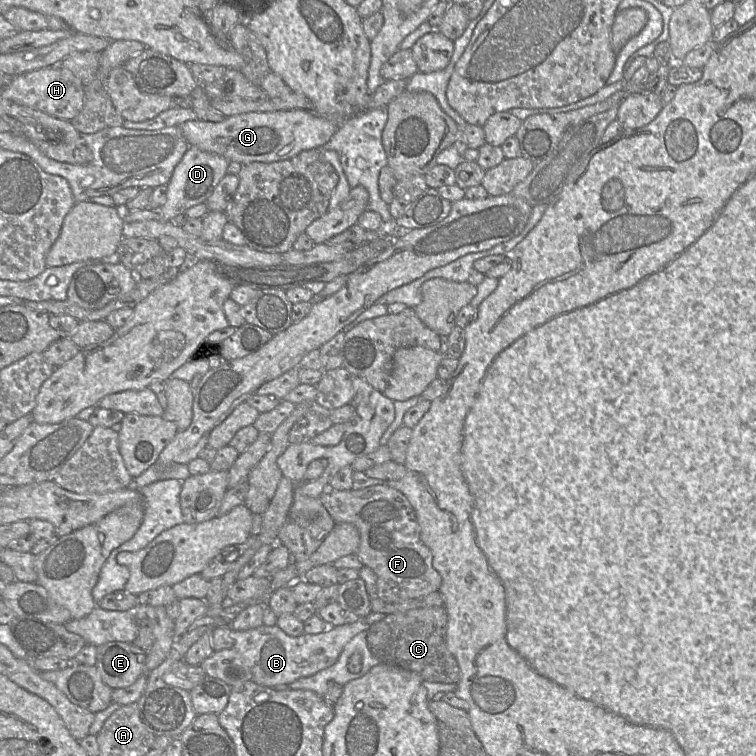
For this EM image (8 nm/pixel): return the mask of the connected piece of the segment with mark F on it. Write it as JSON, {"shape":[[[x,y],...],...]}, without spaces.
{"shape":[[[380,484],[358,490],[327,489],[320,501],[336,523],[354,525],[360,536],[357,557],[377,577],[377,596],[386,603],[414,600],[437,592],[441,576],[432,563],[430,549],[420,537],[420,525],[407,497]]]}

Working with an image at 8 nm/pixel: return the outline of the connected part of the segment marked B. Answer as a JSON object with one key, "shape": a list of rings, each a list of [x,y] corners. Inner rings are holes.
{"shape":[[[365,619],[353,623],[333,626],[319,634],[304,633],[292,637],[278,626],[262,625],[245,631],[232,630],[233,649],[242,657],[252,674],[252,680],[258,685],[273,688],[278,685],[289,685],[297,679],[311,676],[337,662],[344,647],[369,625]]]}

